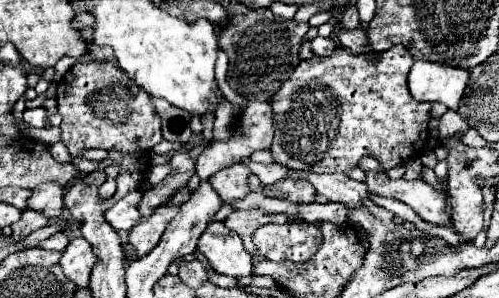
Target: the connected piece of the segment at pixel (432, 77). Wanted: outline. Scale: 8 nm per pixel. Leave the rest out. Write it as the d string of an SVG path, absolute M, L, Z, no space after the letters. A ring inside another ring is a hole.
M415 61L407 83L417 101L439 101L449 109L457 109L469 81L469 71L433 61Z

